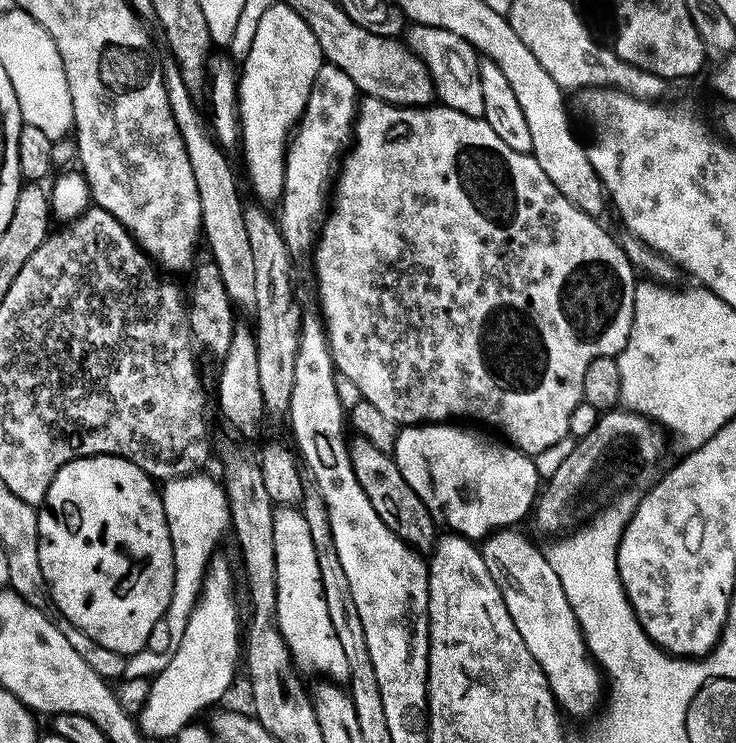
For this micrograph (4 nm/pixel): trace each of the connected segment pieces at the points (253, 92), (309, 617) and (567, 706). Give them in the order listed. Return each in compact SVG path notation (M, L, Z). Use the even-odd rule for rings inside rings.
M275 2L264 13L238 76L239 147L244 147L244 172L260 200L279 201L284 189L284 153L312 93L322 57L314 30L290 6Z
M280 506L275 509L275 514L276 626L280 636L297 669L325 672L323 675L333 682L347 681L346 653L338 646L338 634L334 634L334 626L330 626L330 614L326 614L326 598L316 574L314 542L308 540L304 513L296 506Z
M512 526L501 528L483 541L480 553L486 562L486 570L490 570L494 582L500 587L502 602L506 602L506 610L510 612L518 634L522 634L526 650L530 650L534 662L538 662L546 674L561 713L565 717L588 716L596 707L601 707L606 692L605 677L596 661L588 655L576 615L566 598L566 590L562 590L562 582L558 582L558 574L554 574L554 566L550 566L541 549L539 552L516 531L520 530Z

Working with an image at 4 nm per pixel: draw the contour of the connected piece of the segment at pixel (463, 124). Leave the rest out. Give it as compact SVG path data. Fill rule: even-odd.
M364 96L356 109L354 139L339 165L338 175L334 180L334 195L330 200L330 211L323 217L322 223L319 225L318 235L314 241L314 255L311 257L311 259L313 258L312 264L316 267L316 296L320 299L318 312L322 317L324 333L328 335L328 348L332 351L335 371L339 375L350 378L350 382L354 382L354 386L358 386L361 397L369 400L377 410L382 410L382 414L386 414L386 418L393 420L397 426L452 422L457 419L455 416L461 416L464 420L481 420L482 423L497 428L508 439L507 443L511 447L519 448L525 454L537 454L536 452L544 452L547 448L554 447L560 439L568 436L570 413L574 410L574 406L578 406L584 398L582 374L586 374L586 366L590 366L590 362L594 362L594 358L619 357L630 338L630 330L634 322L634 290L638 283L638 273L626 258L621 241L619 239L616 241L599 224L600 222L597 217L578 210L578 206L574 206L574 202L570 202L570 198L561 194L558 186L554 186L554 182L550 182L550 178L546 178L546 170L542 170L542 166L538 166L535 156L527 152L510 150L510 146L506 146L506 142L502 142L502 138L498 138L498 134L494 134L494 130L490 130L490 126L481 117L467 116L458 110L443 106L388 104L385 100Z

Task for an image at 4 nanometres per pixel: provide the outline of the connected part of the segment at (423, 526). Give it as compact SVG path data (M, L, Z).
M357 435L351 437L348 457L354 470L354 478L358 478L358 486L362 486L366 498L370 498L370 506L374 506L378 518L382 518L388 529L409 548L415 548L421 554L427 553L438 539L437 521L428 507L420 501L418 494L410 490L395 459L388 452L378 450L370 442L366 442L366 438Z

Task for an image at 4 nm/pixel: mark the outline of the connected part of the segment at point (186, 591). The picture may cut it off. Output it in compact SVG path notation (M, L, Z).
M205 474L178 476L167 481L162 488L164 513L170 530L170 542L174 554L174 590L170 598L166 625L172 640L178 642L186 630L188 616L200 597L200 586L208 570L208 562L217 551L216 543L230 528L228 518L228 494L219 479L211 480Z

